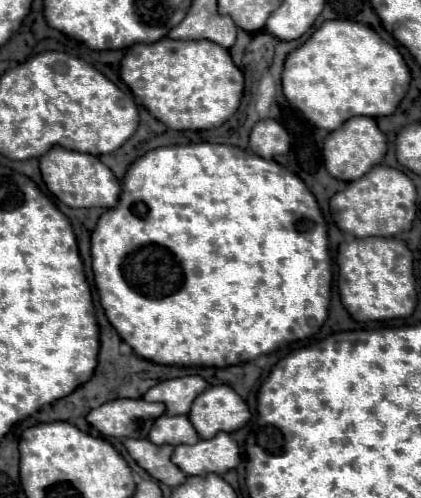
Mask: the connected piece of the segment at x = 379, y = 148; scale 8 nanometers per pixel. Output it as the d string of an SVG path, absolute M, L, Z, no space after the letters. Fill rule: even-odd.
M369 116L349 118L339 130L331 132L323 144L323 160L327 172L343 182L353 182L363 174L367 174L367 170L371 170L375 164L383 160L385 152L387 152L387 140L383 132L377 128L375 120Z

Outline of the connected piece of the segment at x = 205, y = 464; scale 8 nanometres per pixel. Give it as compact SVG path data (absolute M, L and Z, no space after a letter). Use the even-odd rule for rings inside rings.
M215 434L215 438L209 440L199 440L193 446L175 446L173 450L173 464L179 466L179 470L183 470L187 476L195 476L195 474L225 474L227 470L233 470L239 464L239 448L235 444L235 440L231 440L229 434Z

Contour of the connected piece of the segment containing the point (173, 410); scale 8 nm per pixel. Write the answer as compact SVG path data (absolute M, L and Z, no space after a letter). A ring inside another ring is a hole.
M185 376L165 380L147 390L143 400L147 402L163 402L167 406L169 416L187 414L191 402L207 388L207 382L201 376Z

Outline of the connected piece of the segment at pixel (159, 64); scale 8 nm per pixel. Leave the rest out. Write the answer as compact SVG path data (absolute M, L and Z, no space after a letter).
M161 38L153 44L135 44L121 60L121 80L141 100L141 104L165 126L173 130L207 130L227 122L239 108L243 94L243 74L233 64L229 52L209 40Z

